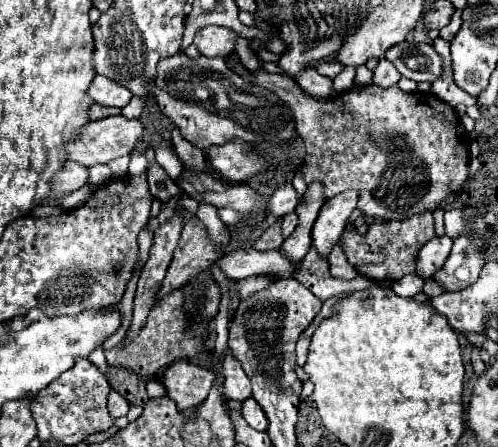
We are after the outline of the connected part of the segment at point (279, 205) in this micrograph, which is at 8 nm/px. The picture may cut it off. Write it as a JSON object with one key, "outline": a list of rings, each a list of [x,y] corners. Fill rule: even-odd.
{"outline":[[[291,183],[281,185],[269,199],[269,213],[273,217],[283,217],[289,211],[295,211],[297,207],[297,193]]]}

